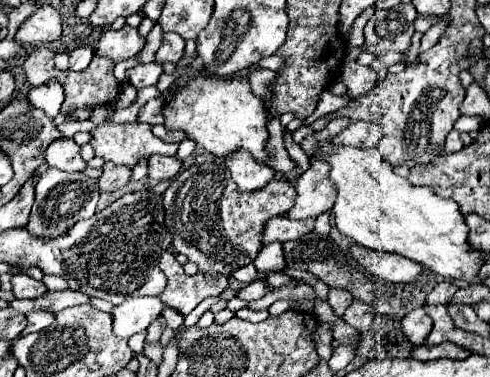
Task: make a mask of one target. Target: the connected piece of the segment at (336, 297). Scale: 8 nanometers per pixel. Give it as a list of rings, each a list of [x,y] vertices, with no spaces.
[[[330,289],[329,291],[328,303],[339,318],[343,317],[352,301],[353,296],[344,289]]]

